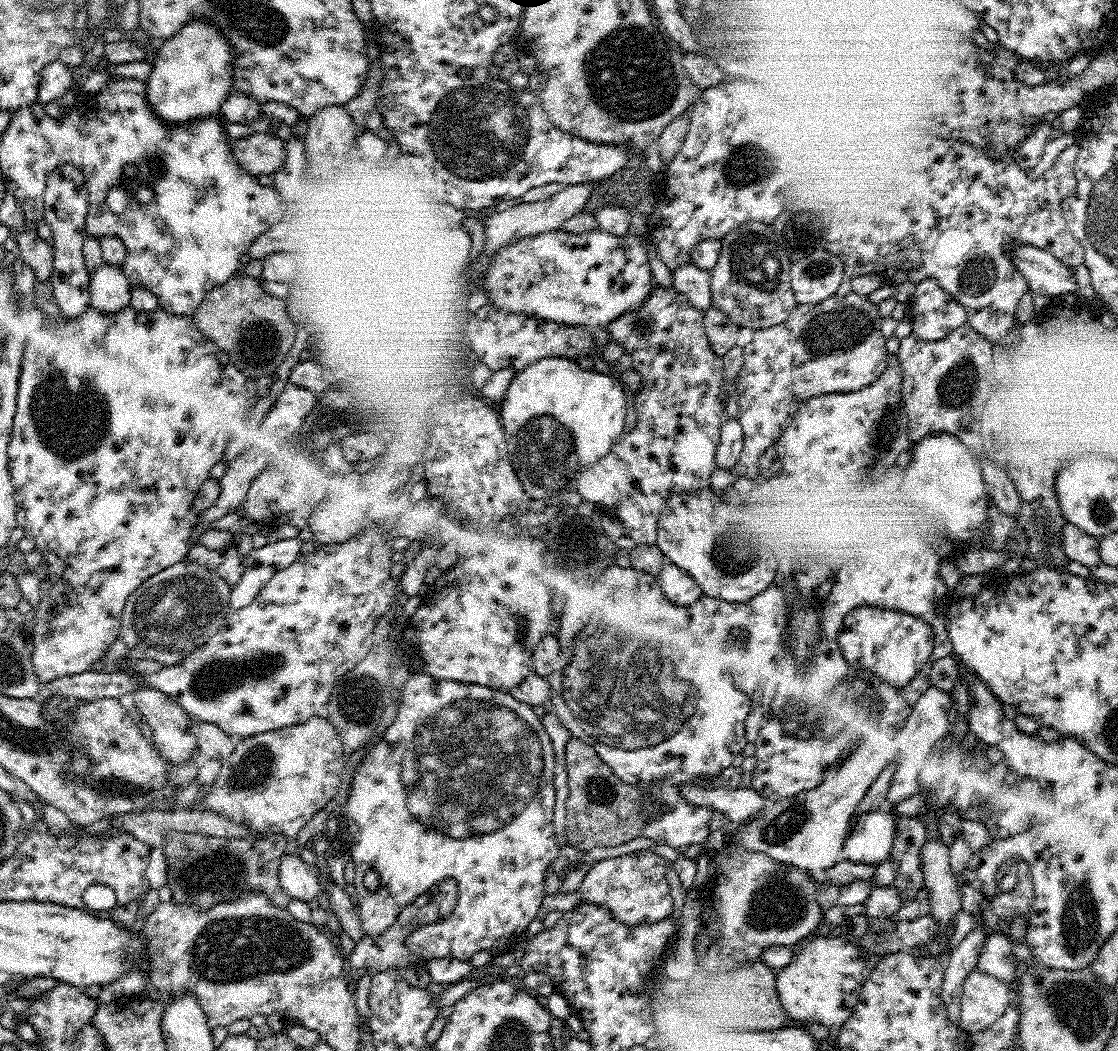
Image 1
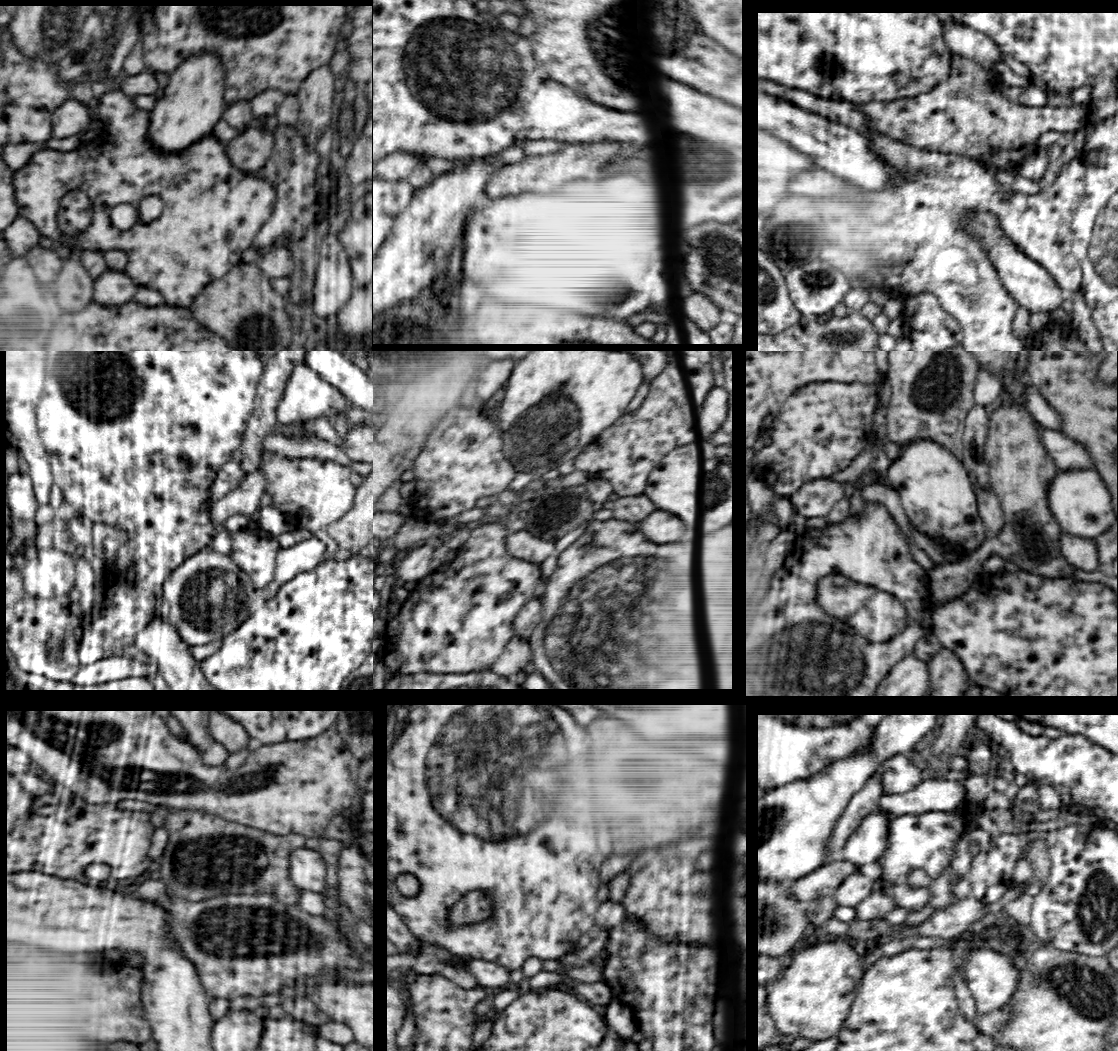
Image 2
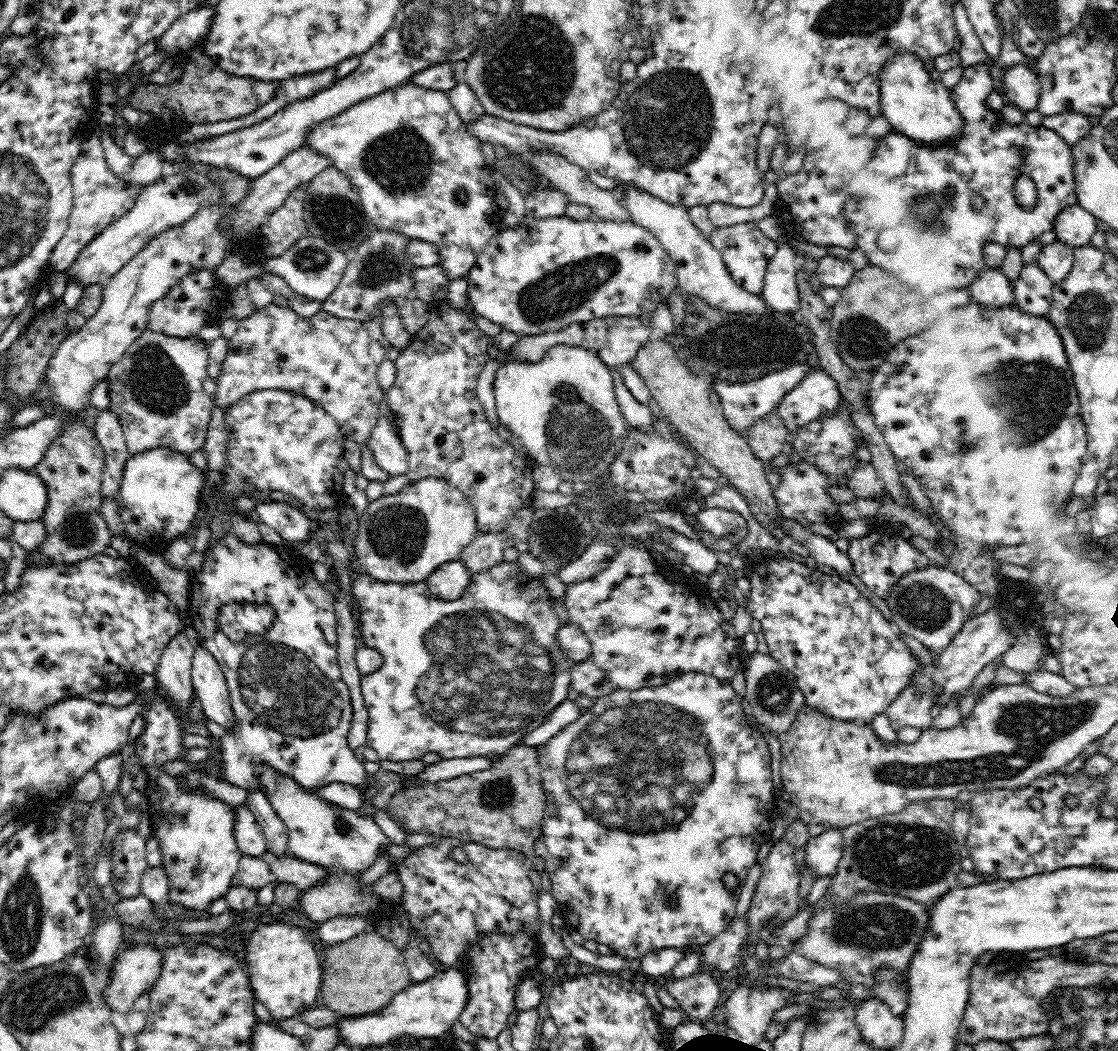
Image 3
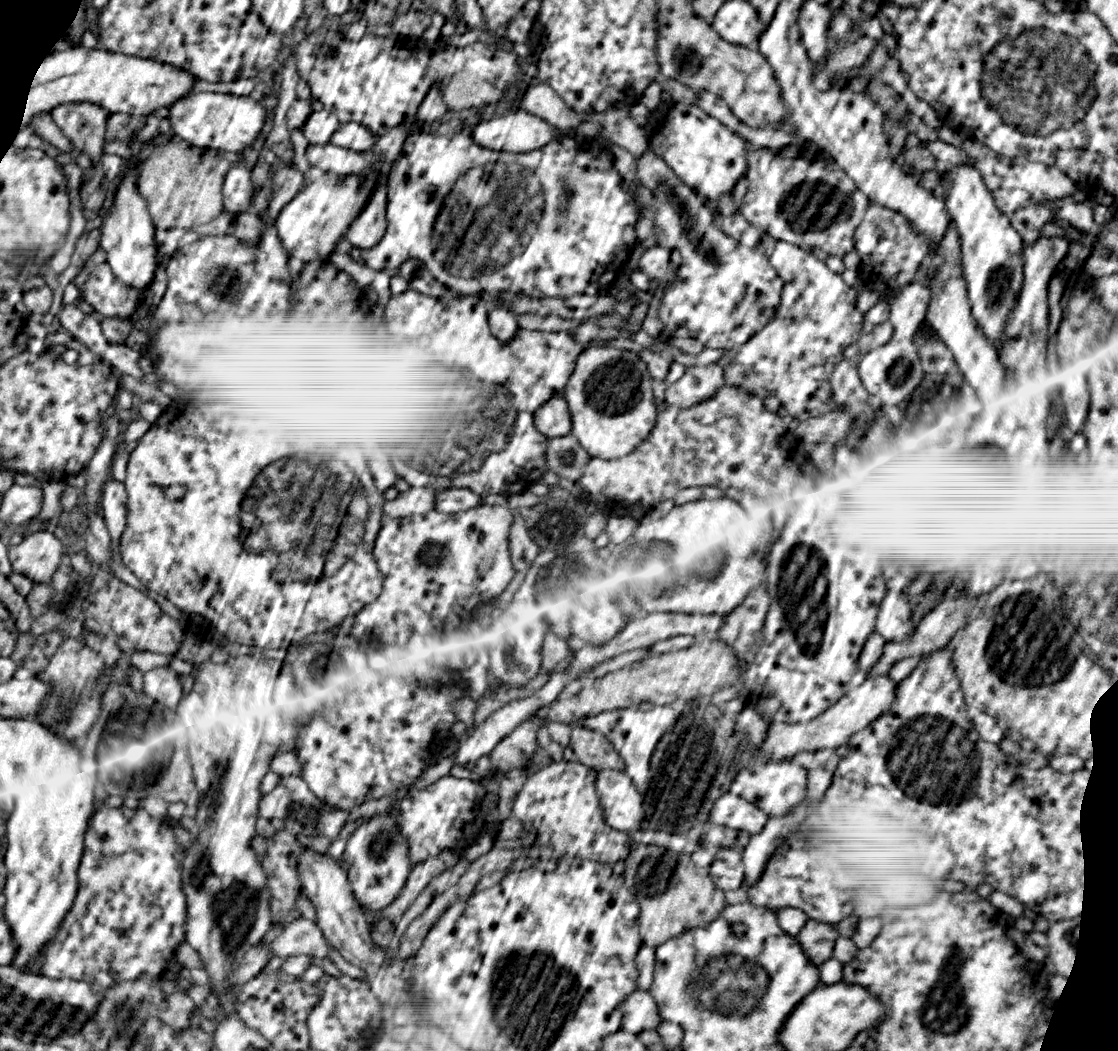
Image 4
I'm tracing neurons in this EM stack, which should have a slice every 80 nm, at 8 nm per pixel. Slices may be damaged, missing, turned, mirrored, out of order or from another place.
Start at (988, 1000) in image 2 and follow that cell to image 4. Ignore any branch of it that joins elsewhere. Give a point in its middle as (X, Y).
(279, 5)

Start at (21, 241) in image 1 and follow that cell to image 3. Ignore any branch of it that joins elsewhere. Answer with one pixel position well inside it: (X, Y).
(1057, 259)

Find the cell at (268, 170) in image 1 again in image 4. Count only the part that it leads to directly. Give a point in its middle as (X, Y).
(816, 939)

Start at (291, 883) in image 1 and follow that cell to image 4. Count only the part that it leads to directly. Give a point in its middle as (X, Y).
(163, 685)

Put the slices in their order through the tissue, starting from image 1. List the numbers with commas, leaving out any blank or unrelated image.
1, 2, 3, 4

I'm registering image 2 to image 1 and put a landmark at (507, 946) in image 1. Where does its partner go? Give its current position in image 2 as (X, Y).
(559, 957)

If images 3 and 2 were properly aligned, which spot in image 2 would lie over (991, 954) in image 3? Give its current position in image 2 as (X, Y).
(115, 954)

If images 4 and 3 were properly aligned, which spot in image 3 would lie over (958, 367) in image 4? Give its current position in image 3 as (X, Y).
(288, 200)

